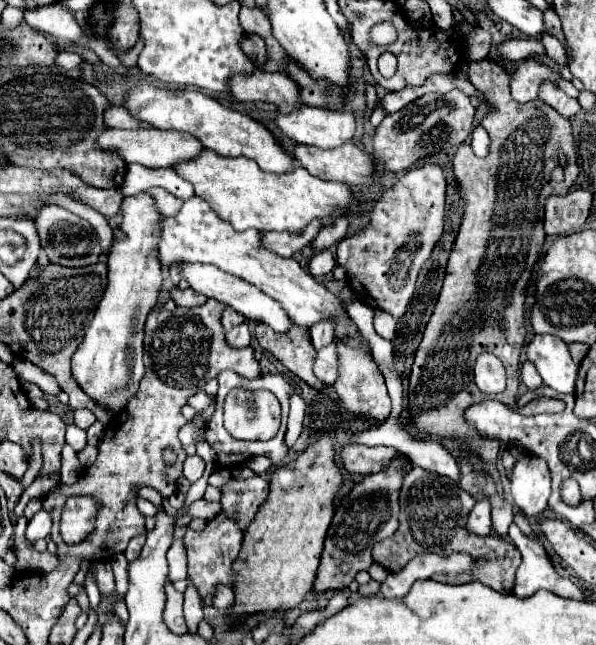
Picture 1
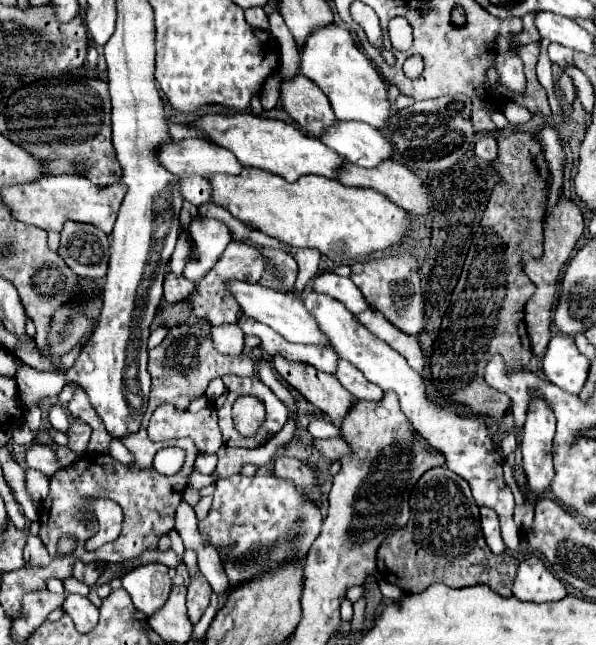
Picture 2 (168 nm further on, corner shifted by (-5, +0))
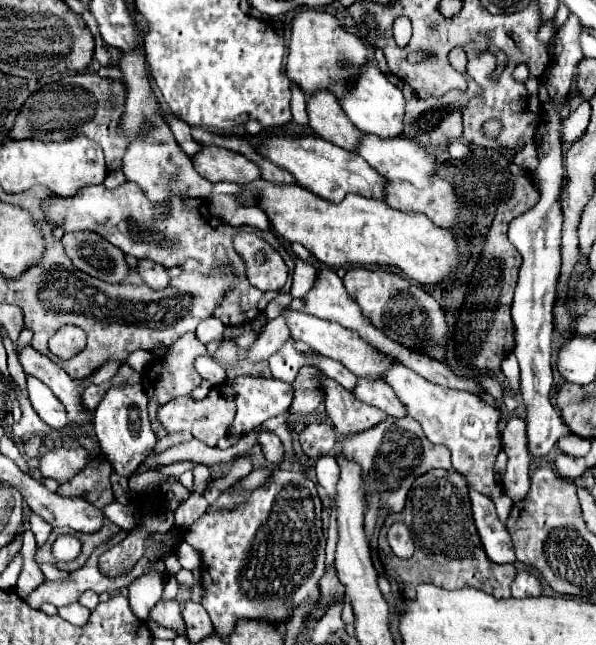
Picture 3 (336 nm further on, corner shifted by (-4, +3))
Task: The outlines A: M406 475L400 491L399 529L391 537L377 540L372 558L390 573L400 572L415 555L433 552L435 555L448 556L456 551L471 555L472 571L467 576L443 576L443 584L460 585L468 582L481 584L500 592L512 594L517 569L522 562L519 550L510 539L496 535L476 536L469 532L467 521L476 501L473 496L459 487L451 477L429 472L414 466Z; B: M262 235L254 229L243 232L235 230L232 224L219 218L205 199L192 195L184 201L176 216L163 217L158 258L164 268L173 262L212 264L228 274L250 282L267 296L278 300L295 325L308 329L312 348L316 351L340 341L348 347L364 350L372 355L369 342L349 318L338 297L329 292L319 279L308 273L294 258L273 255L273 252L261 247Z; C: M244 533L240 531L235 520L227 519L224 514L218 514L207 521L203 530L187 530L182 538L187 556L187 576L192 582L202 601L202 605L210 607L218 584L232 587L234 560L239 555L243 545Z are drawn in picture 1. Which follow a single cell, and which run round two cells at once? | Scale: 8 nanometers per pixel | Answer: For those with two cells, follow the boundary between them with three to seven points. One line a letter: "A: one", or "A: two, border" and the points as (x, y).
A: one
B: two, border (308, 329), (317, 322), (328, 320), (332, 324), (333, 339), (335, 341)
C: one

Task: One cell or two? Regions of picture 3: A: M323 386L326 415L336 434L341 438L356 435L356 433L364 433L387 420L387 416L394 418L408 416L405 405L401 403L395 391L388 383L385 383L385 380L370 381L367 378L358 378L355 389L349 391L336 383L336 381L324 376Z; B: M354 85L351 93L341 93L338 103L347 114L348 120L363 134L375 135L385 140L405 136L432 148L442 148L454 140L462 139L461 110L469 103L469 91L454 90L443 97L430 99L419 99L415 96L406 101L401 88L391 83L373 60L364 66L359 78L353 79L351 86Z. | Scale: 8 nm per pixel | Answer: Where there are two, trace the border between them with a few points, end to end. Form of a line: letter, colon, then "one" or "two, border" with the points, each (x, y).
A: two, border (352, 391), (360, 400), (372, 404), (387, 415)
B: two, border (406, 101), (403, 118), (402, 135)

